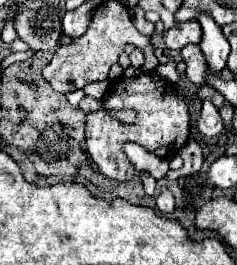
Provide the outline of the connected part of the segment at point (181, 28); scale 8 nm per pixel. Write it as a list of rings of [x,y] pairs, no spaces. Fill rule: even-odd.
[[[188,20],[188,22],[176,22],[170,30],[162,34],[162,40],[168,50],[182,50],[190,42],[198,44],[200,34],[202,34],[200,24],[196,20]]]

